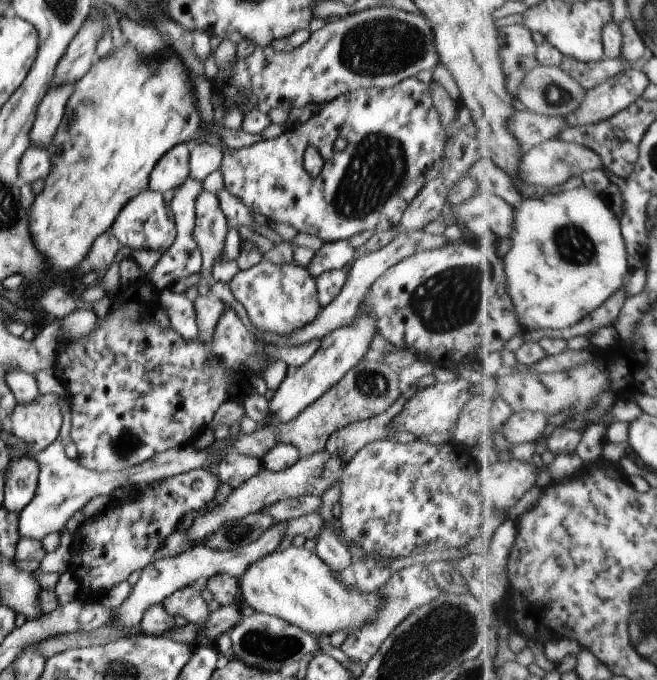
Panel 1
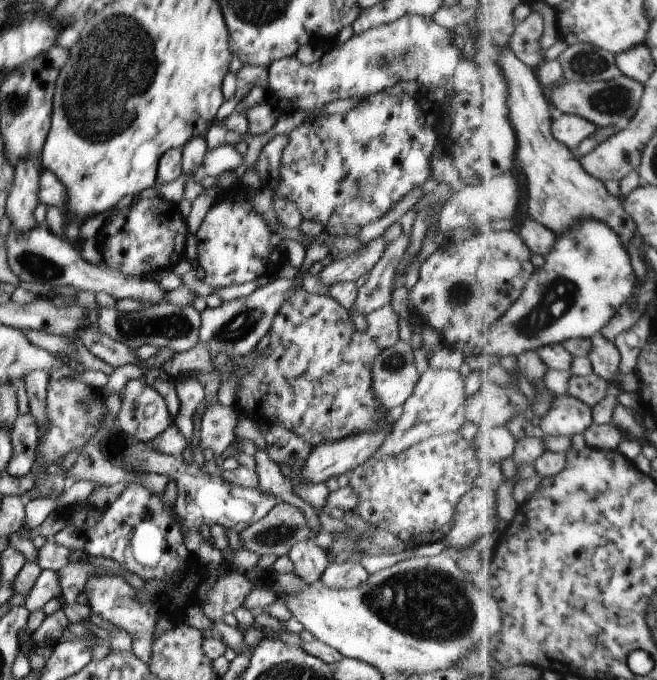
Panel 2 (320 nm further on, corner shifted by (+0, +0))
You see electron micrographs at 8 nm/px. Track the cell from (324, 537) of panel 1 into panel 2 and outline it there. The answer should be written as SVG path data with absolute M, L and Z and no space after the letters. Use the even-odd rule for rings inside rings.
M333 562L323 570L320 582L328 588L340 590L358 586L367 576L367 572L358 562Z

